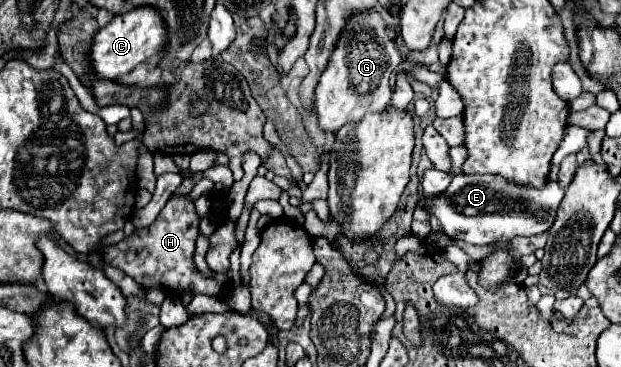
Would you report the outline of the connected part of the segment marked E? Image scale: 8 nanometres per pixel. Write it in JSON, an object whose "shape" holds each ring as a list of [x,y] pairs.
{"shape":[[[456,174],[446,194],[430,200],[430,212],[442,224],[442,232],[468,244],[496,244],[514,236],[536,236],[546,232],[554,218],[564,190],[556,182],[544,188],[524,188],[494,174]]]}

